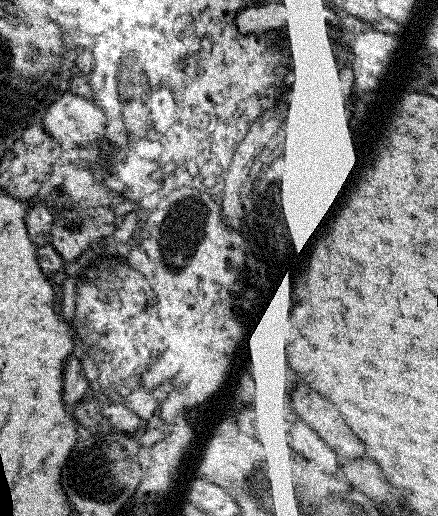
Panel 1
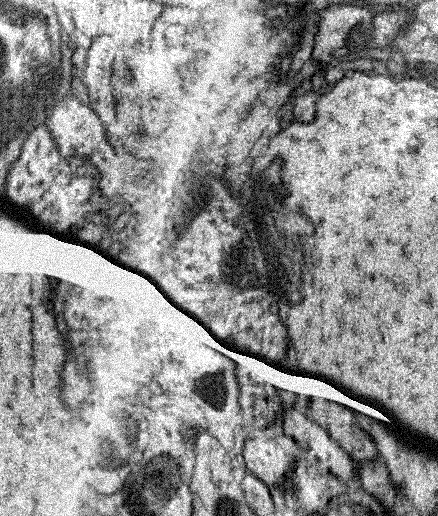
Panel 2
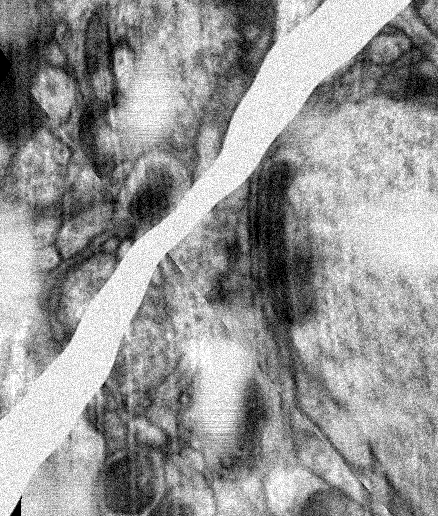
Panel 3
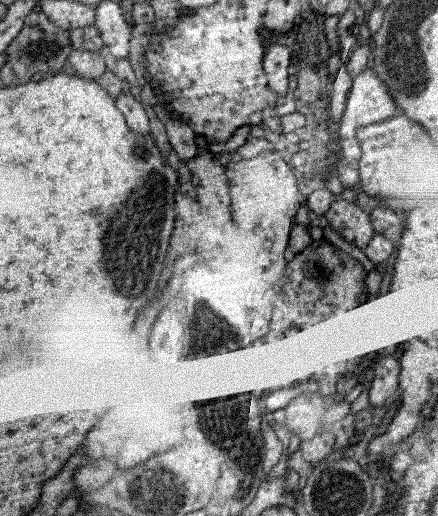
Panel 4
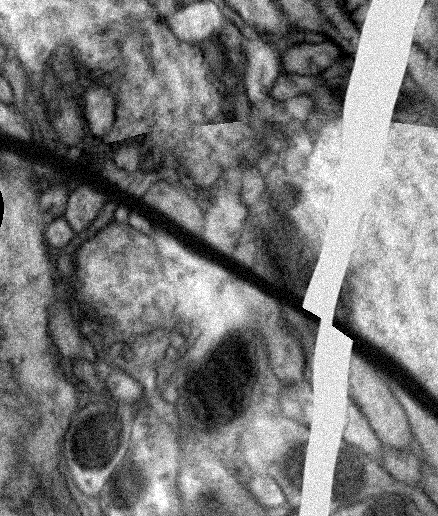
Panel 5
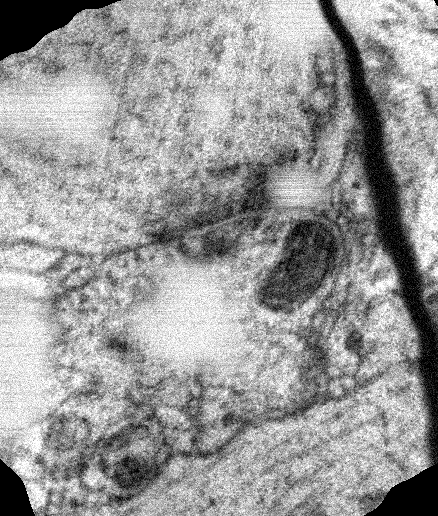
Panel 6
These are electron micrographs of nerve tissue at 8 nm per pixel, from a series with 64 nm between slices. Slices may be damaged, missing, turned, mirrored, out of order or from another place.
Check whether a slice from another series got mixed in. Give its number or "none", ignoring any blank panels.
none

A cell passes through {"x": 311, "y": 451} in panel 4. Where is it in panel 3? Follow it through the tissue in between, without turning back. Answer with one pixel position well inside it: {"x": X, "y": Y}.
{"x": 143, "y": 429}

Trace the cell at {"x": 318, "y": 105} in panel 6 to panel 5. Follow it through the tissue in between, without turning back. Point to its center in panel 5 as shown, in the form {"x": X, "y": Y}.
{"x": 301, "y": 147}

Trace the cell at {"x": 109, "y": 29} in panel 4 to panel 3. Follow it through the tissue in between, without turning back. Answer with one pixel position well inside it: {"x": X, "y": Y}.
{"x": 297, "y": 13}

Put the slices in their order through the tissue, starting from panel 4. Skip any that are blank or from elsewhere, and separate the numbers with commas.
4, 5, 3, 1, 2, 6

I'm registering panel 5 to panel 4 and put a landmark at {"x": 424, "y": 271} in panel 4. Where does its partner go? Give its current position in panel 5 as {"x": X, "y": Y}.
{"x": 12, "y": 260}

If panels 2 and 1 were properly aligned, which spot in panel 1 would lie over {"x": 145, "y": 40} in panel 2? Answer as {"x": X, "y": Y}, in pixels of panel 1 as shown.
{"x": 154, "y": 33}

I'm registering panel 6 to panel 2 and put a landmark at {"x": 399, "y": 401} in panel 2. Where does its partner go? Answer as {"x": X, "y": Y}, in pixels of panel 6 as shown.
{"x": 6, "y": 182}

